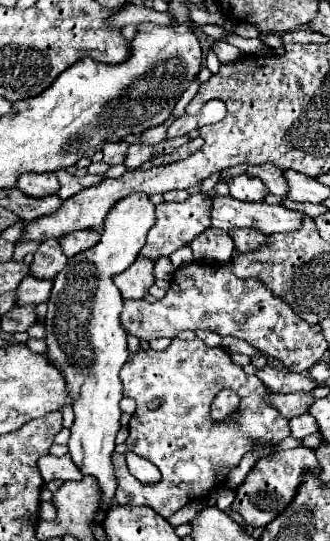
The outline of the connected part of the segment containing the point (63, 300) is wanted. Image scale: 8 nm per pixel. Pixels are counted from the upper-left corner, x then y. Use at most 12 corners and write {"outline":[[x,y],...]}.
{"outline":[[147,193],[55,277],[47,357],[67,381],[67,443],[113,505],[127,333],[113,275],[155,223]]}

